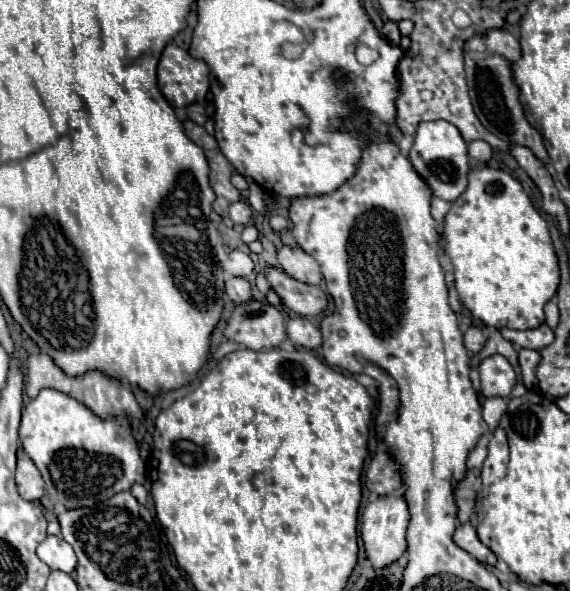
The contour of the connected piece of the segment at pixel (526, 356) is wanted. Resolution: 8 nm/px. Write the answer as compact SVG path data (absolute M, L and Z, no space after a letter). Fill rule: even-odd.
M519 348L519 366L521 366L521 378L527 390L537 392L537 376L535 376L535 368L539 364L541 356L537 350L529 350L529 348Z

